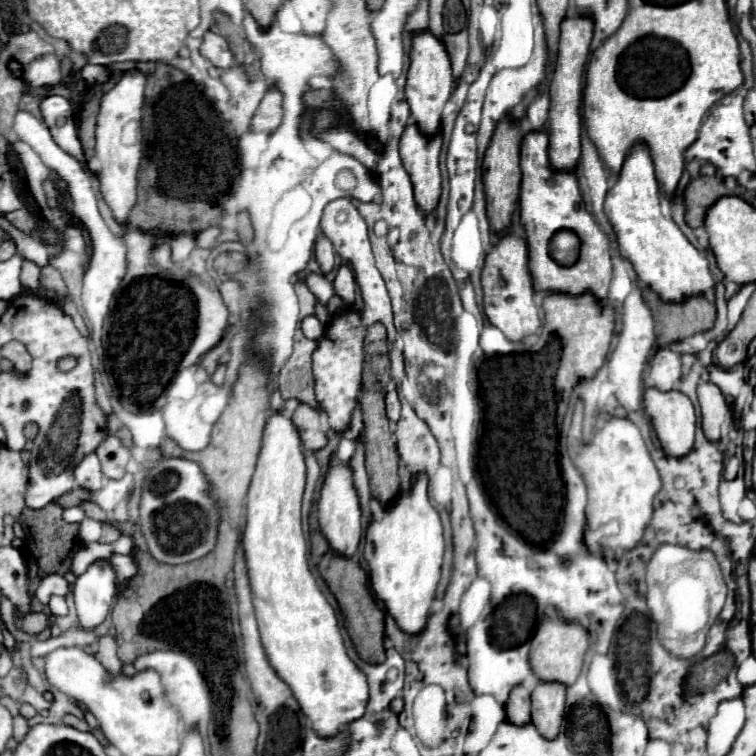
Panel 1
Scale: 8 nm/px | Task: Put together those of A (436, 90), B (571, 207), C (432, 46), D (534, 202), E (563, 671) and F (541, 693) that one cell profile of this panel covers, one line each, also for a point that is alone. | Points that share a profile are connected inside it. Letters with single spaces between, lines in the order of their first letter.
A C
B D
E
F

